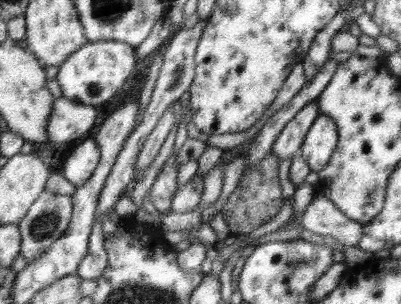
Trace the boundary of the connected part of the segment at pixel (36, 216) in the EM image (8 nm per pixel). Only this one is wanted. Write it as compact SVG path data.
M51 186L31 204L17 227L21 233L20 254L27 263L41 257L68 228L72 218L72 197L59 195Z

